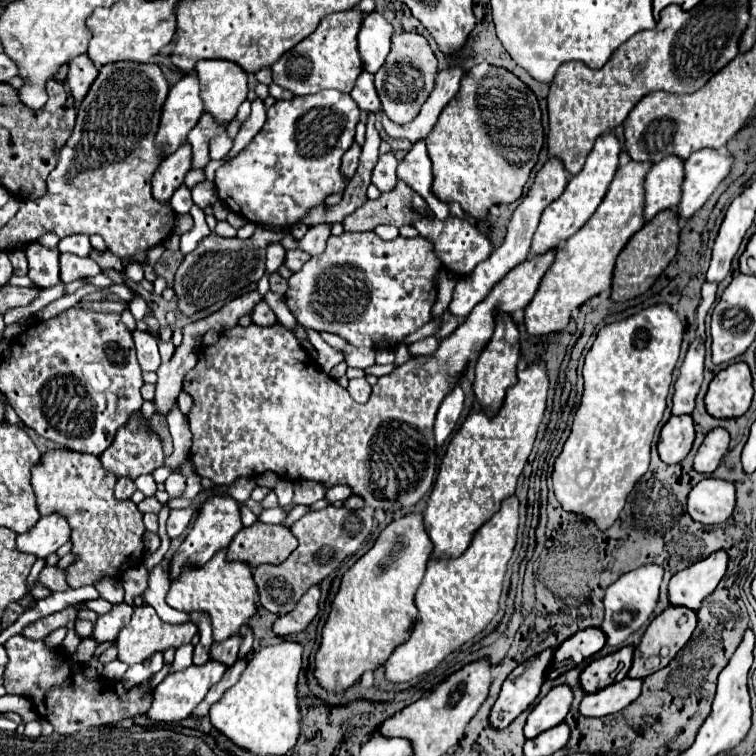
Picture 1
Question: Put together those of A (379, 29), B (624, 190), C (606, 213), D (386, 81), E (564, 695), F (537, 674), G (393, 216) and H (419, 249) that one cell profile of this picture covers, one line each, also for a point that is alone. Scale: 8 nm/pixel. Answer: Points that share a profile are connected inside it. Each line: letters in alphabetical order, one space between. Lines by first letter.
A
B C
D
E
F
G
H

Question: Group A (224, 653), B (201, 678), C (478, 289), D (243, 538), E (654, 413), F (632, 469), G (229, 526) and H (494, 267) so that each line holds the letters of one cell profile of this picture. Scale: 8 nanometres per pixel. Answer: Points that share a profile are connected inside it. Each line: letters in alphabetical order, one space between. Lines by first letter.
A
B
C H
D
E F
G

